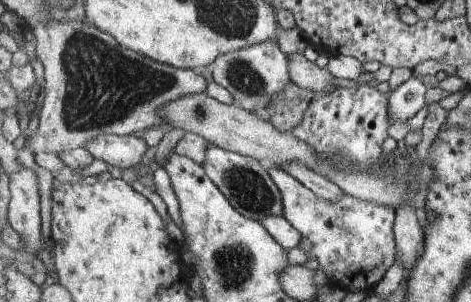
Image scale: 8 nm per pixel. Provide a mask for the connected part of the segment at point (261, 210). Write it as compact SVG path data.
M211 144L206 151L207 173L226 195L231 205L245 217L263 222L268 217L282 217L282 195L269 171L262 167L262 163L254 157L242 156L240 153L228 151Z

